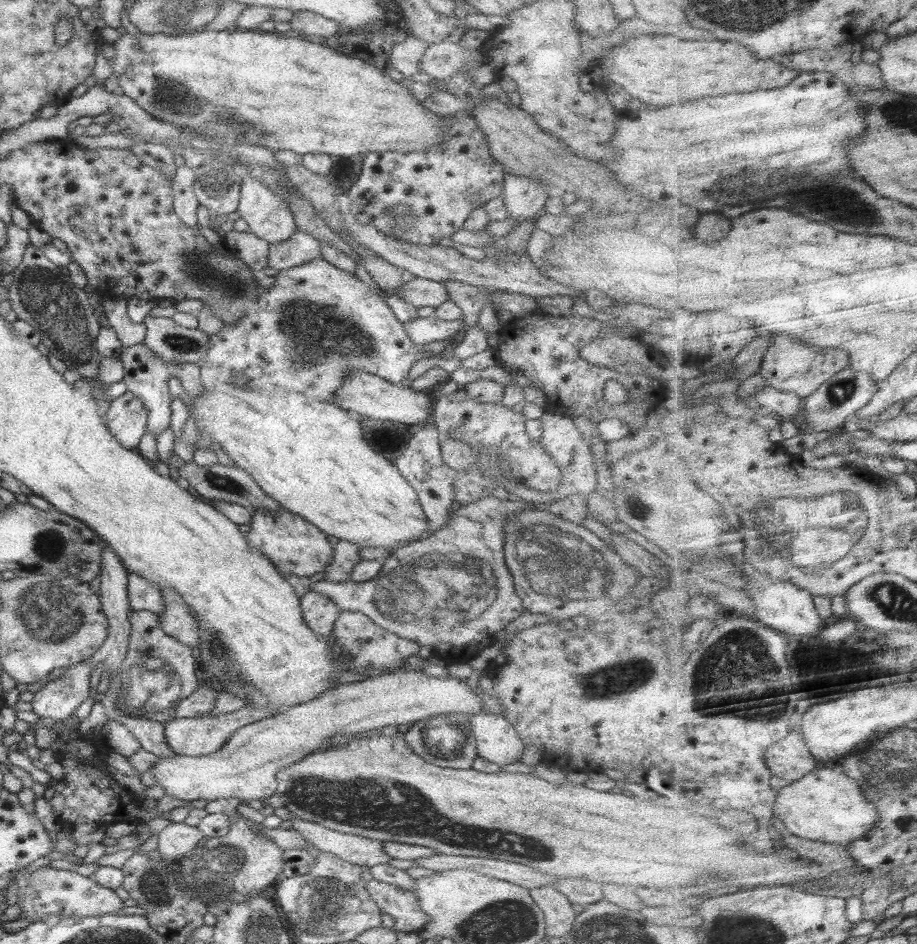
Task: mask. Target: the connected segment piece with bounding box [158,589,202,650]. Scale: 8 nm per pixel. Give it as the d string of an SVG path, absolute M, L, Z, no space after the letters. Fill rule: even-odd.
M164 589L161 595L165 606L162 612L158 612L162 630L195 650L202 630L195 619L195 612L174 589Z

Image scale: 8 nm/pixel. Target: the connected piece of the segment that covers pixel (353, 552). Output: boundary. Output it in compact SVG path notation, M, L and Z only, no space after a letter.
M340 540L333 545L333 559L323 570L324 578L332 582L344 582L350 579L354 567L361 561L360 549L362 547L346 540Z

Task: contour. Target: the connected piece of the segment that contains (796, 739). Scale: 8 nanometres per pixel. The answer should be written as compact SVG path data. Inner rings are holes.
M794 732L768 748L766 762L774 777L789 778L793 782L802 780L821 768L822 763L812 756L810 747L804 742L804 738L800 737L802 734Z

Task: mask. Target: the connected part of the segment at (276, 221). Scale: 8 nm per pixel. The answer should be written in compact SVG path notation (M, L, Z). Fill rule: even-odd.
M241 171L240 200L237 213L244 222L247 222L248 230L268 244L284 242L297 231L289 206L262 181L250 176L250 173L245 171Z

